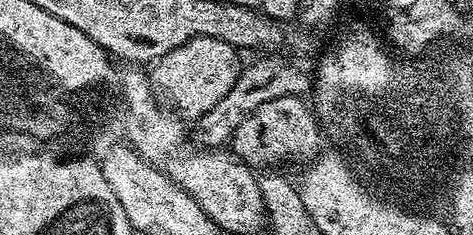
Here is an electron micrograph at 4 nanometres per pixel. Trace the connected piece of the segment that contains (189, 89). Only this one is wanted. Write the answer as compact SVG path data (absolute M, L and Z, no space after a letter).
M192 38L152 63L153 89L178 115L200 120L204 114L211 112L211 108L215 108L215 104L219 104L219 100L223 100L223 96L227 96L227 92L231 92L231 84L235 84L243 69L240 57L242 55L236 46L218 38Z

